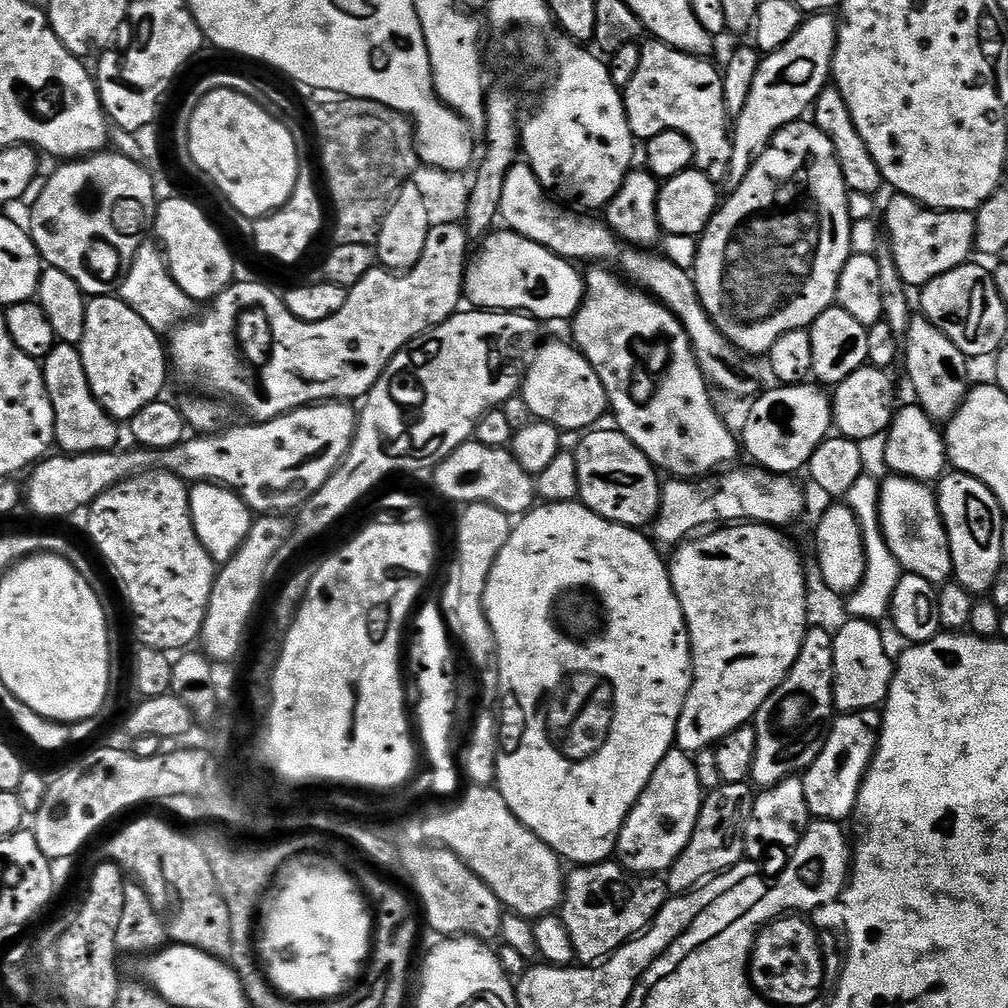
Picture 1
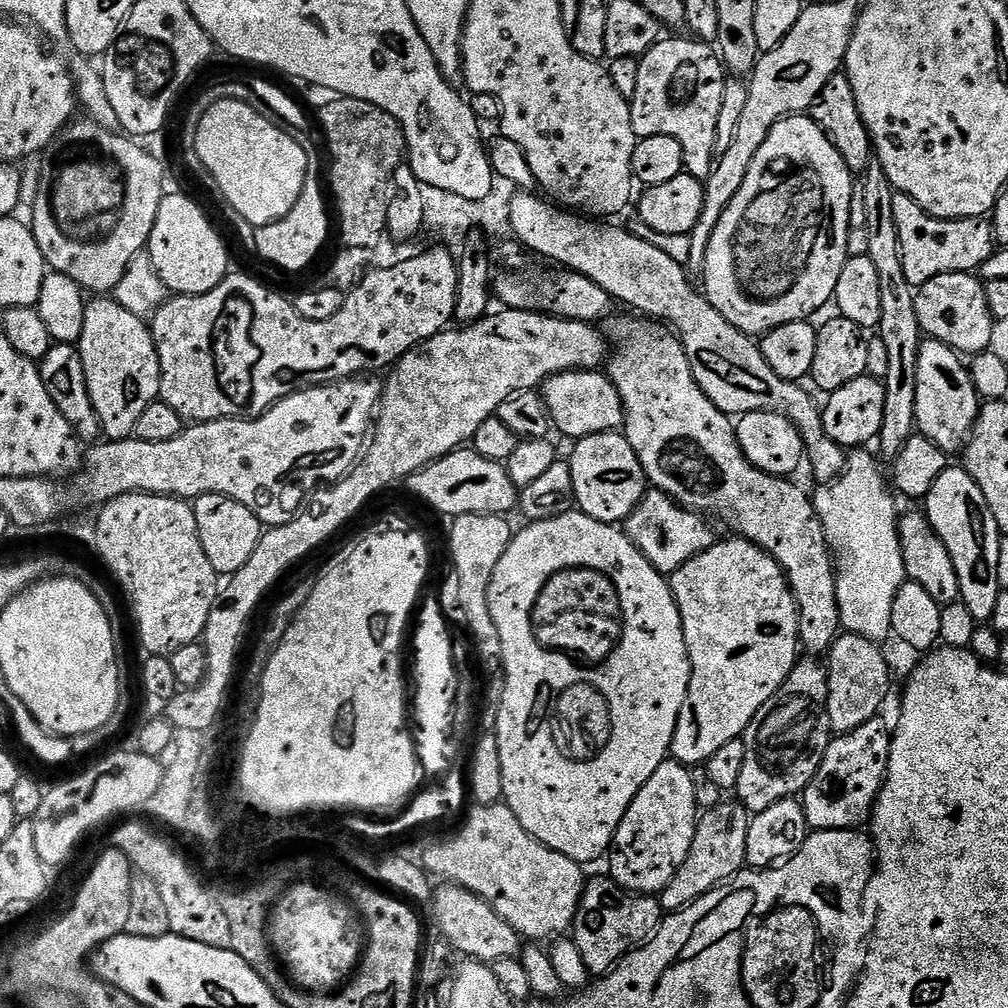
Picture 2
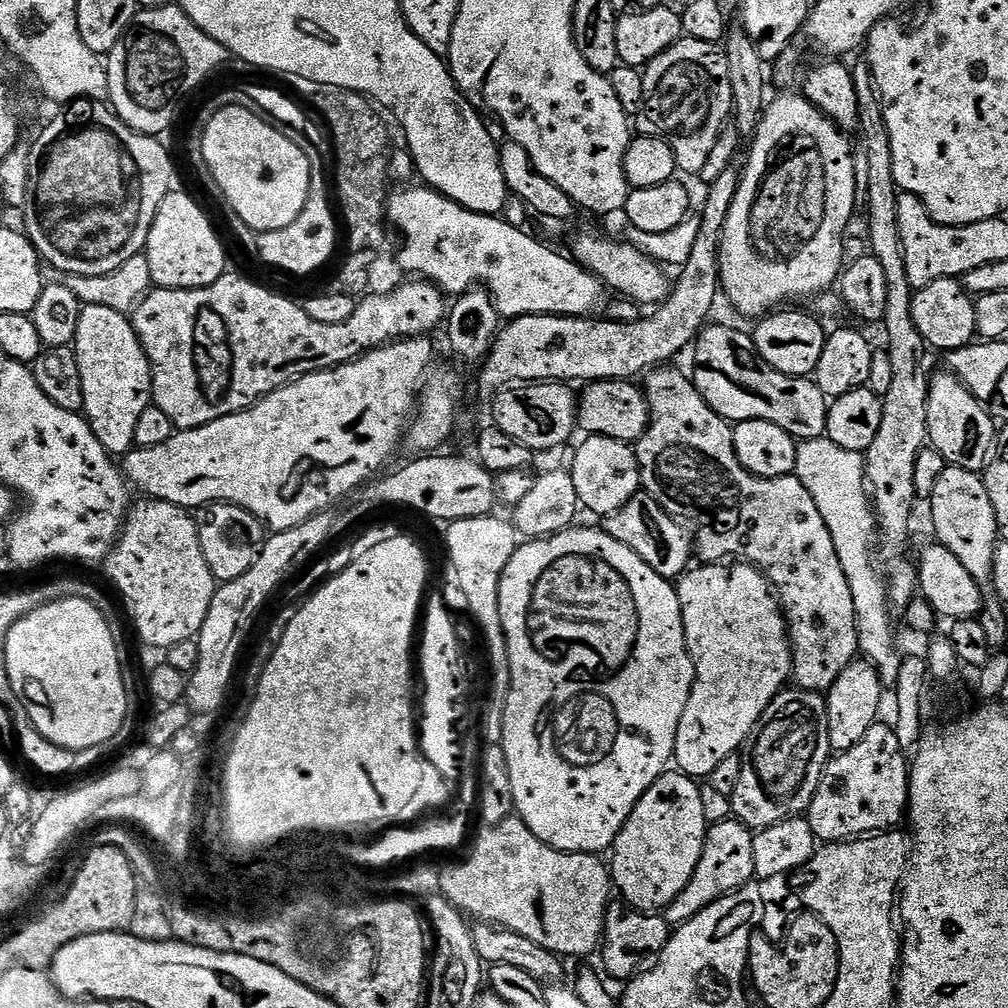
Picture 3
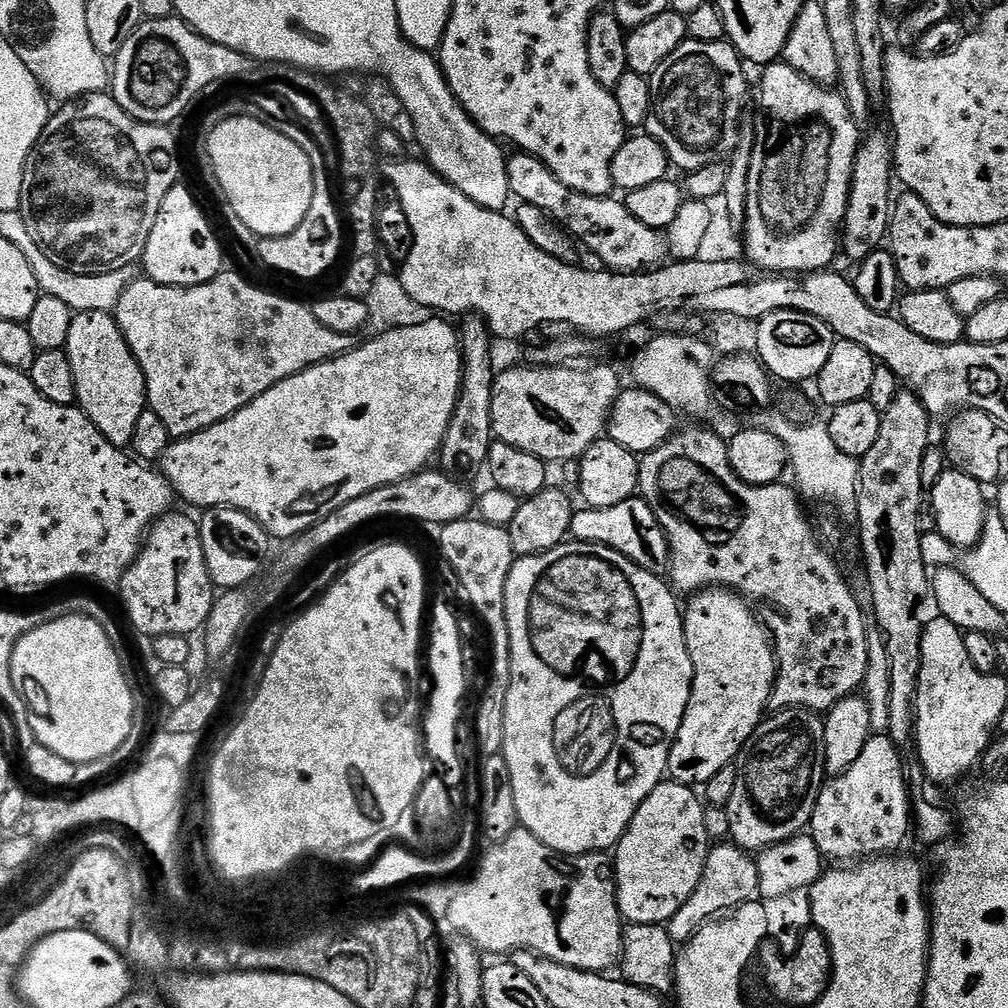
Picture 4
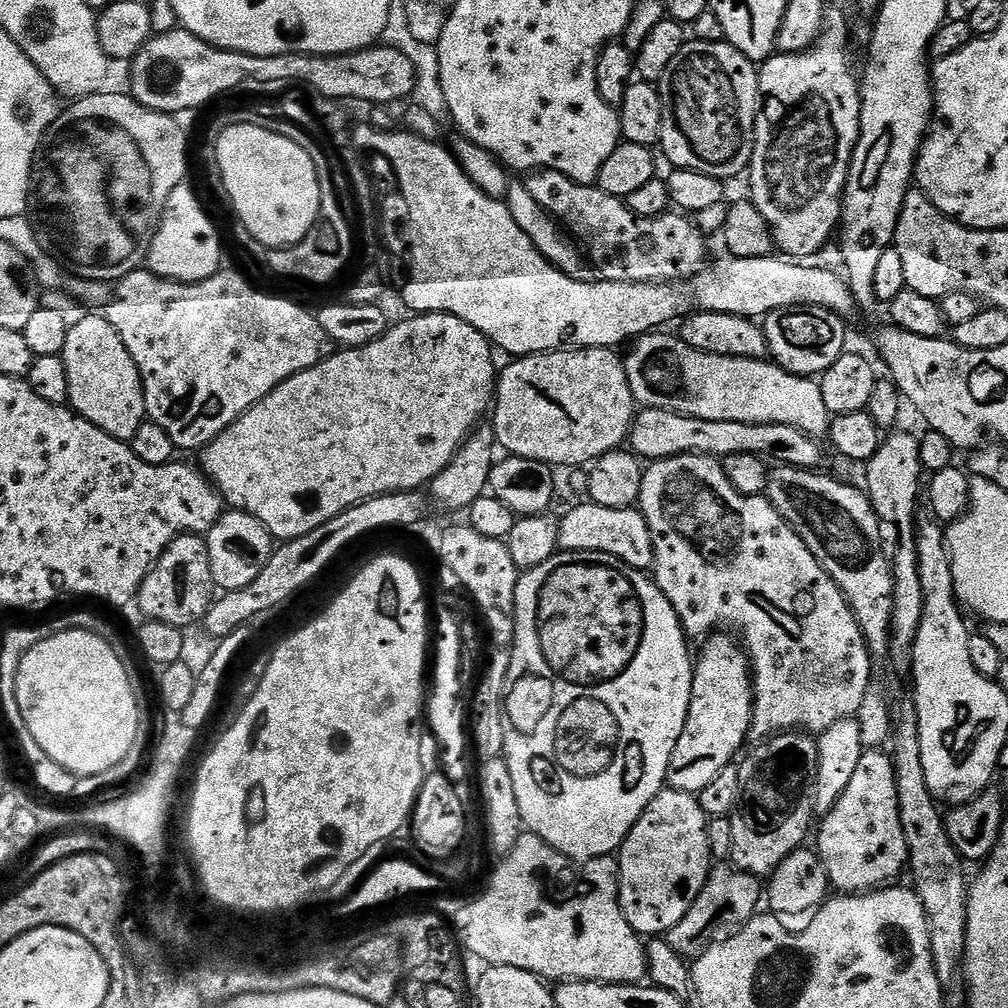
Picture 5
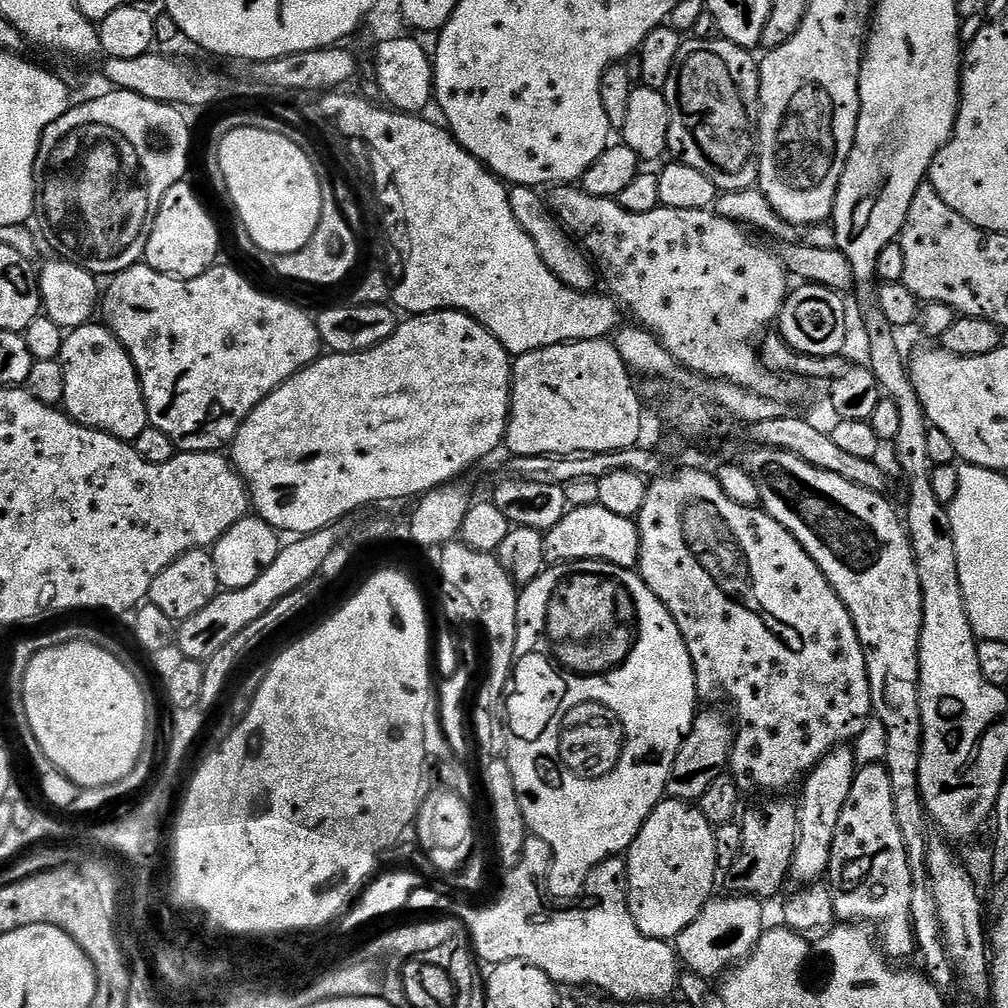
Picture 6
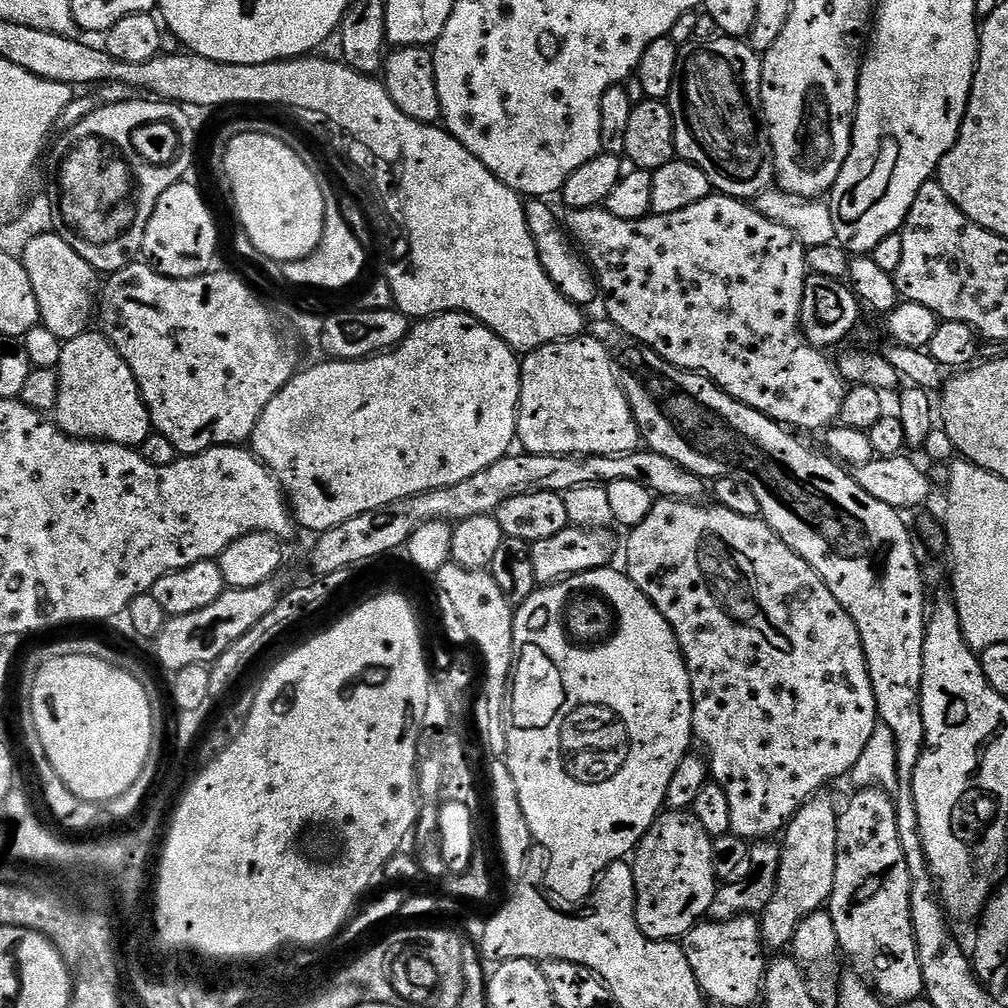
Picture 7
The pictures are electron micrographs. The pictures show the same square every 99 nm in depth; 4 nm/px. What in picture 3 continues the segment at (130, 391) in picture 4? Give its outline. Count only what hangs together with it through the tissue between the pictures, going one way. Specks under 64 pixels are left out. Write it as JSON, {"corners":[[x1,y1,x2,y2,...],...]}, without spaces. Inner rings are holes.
{"corners":[[86,304,80,309,78,330,76,331,74,341,74,351,78,358,78,374,82,374,82,398,84,399,82,415,84,419,88,421,90,430,94,430,94,438,98,438,98,442,102,442,102,446,108,451,108,455,113,458,123,458,127,456,134,447,134,429,138,427,138,414,142,414,142,410,146,410,152,404,152,367,146,358,146,350,134,330,131,319,129,319,125,313,119,312,118,310,109,310,107,306,90,306]]}

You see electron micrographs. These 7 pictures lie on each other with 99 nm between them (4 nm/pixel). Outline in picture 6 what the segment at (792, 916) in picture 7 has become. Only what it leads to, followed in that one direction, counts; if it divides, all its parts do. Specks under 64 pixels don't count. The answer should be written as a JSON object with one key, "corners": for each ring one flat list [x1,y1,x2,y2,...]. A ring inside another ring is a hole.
{"corners":[[837,746,827,752,804,777,799,789,801,792,796,810,796,849,790,873,791,879,797,880,797,885,807,886,819,881,827,873,834,830,838,826,842,806,846,806,850,798,850,786,857,771,855,751,848,746]]}

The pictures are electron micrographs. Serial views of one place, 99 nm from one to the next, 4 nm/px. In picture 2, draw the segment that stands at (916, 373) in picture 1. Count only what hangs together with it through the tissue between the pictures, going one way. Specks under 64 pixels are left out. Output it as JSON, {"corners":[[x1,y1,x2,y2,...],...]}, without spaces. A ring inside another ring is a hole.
{"corners":[[929,337,923,339,918,354,917,389,915,390,915,420,917,431,933,441,946,453,958,454,967,447,982,404,973,384,972,373,962,362,963,357]]}

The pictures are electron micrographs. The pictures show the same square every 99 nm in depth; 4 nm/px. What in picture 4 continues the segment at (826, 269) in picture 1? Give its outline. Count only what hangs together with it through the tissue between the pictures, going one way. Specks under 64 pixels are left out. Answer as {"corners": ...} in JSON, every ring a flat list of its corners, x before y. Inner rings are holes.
{"corners":[[777,62,767,65,760,76,760,112,764,117,756,124,756,145,752,151,750,162,750,178,748,179,748,201,746,202,746,218,742,235,744,248,748,251,747,263,764,269,769,274,799,274,802,272,819,272,827,269,838,251,842,240,844,215,848,212,848,195,852,189,852,168,856,165,856,151,862,143,862,130,854,122,843,96,831,87,815,84,810,78,798,74,789,64]]}

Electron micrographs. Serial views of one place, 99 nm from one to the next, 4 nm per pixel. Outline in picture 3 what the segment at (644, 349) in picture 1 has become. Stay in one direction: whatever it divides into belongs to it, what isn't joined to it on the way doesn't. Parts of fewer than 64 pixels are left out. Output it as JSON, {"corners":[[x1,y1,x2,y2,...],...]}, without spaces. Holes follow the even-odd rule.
{"corners":[[676,366,657,367,646,376,648,429,634,444,643,491,651,494,666,514,690,526,694,533,694,552,701,561,718,564,735,558,752,565,768,579,788,622,788,638,792,645,791,679,795,687,827,693,834,682,838,682,838,674,857,659,860,650,852,584,846,582,846,574,842,574,834,538,830,538,830,530,826,530,826,522,822,522,822,514,818,514,810,490,802,486,797,476,767,480,744,469,734,450,733,425,714,412,687,375,684,377,672,367]]}

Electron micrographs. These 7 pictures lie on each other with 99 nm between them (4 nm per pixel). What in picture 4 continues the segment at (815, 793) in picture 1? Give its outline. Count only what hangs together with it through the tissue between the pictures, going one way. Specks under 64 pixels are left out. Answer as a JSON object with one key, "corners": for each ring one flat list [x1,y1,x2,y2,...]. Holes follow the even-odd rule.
{"corners":[[873,734,866,746,862,746,862,754,858,754,854,766,831,777,821,788,810,825,810,834,821,856,832,862,859,862,895,853,899,849,896,847,908,834,910,836,910,789,904,778,904,760,900,752,901,749,887,734]]}

